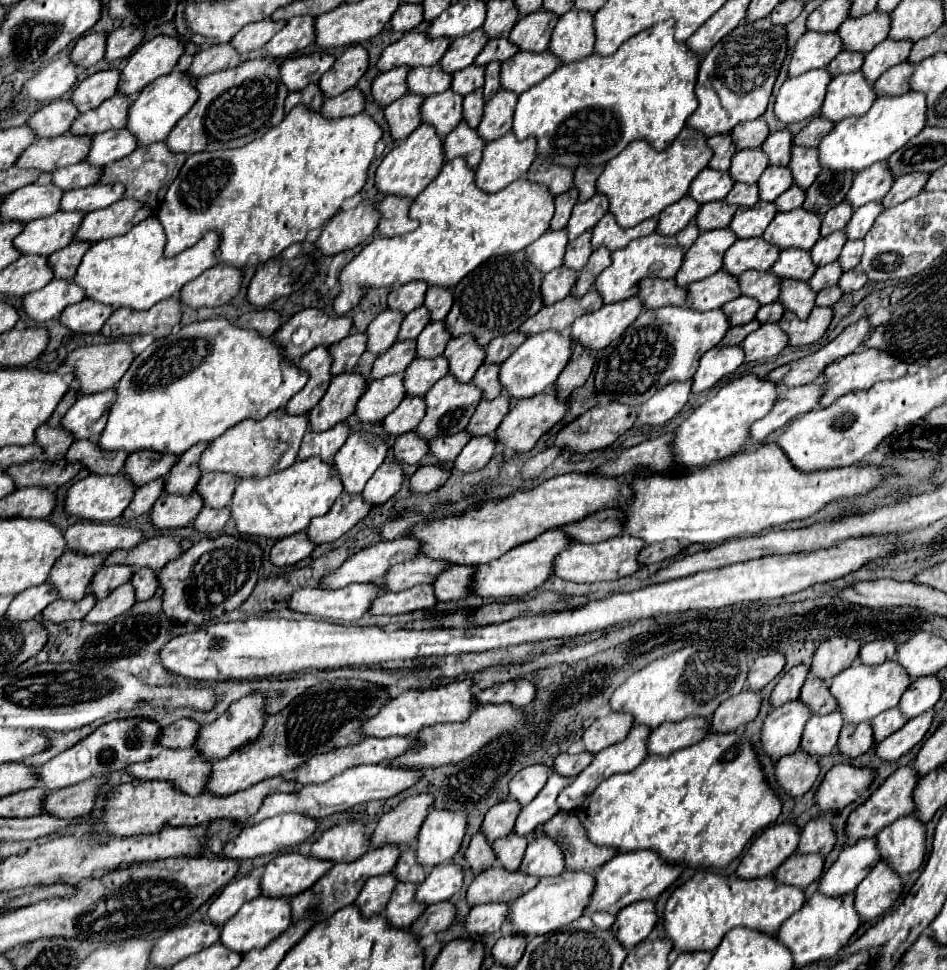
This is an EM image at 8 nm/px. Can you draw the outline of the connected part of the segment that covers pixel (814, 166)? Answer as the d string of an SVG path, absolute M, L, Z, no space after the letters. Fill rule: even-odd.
M794 146L792 148L792 160L788 164L794 184L802 190L806 190L816 174L820 172L820 164L818 164L818 152L814 148L802 148L802 146Z

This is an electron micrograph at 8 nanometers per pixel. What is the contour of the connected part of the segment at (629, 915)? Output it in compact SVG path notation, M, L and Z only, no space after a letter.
M642 900L622 908L610 930L624 948L632 948L652 932L656 920L658 918L654 912L654 902Z

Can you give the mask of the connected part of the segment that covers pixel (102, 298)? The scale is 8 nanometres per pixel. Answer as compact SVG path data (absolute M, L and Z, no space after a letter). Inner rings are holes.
M150 216L148 220L136 224L124 236L108 238L92 244L80 262L80 268L74 276L74 284L84 288L88 300L114 308L130 308L142 312L152 308L156 302L164 298L176 296L186 282L194 280L204 270L216 264L214 258L214 250L218 248L216 232L204 234L204 238L198 244L190 246L188 250L180 252L174 258L162 256L164 244L166 244L166 236L162 224L158 222L156 216Z

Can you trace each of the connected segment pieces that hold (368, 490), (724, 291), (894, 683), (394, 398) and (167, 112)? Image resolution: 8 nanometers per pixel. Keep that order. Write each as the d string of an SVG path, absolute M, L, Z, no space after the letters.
M394 460L384 462L366 482L362 498L374 504L384 504L400 490L400 484L402 484L402 466Z
M718 270L716 274L704 280L688 284L686 290L688 290L688 306L700 312L722 308L726 302L740 296L736 278L726 274L724 270Z
M856 662L854 666L846 668L844 672L832 678L830 692L838 704L836 710L844 716L844 722L860 724L860 722L870 722L880 712L894 708L910 682L912 682L910 676L896 662L886 662L882 666L864 666Z
M400 374L372 380L368 384L368 390L358 400L354 414L360 422L382 420L402 402L404 396L406 396L406 392L404 392Z
M172 70L166 76L156 78L152 84L148 84L138 98L128 108L128 120L126 130L132 132L138 146L148 146L154 142L164 142L174 124L192 108L196 100L196 88L194 82L188 76L182 76L182 72Z

